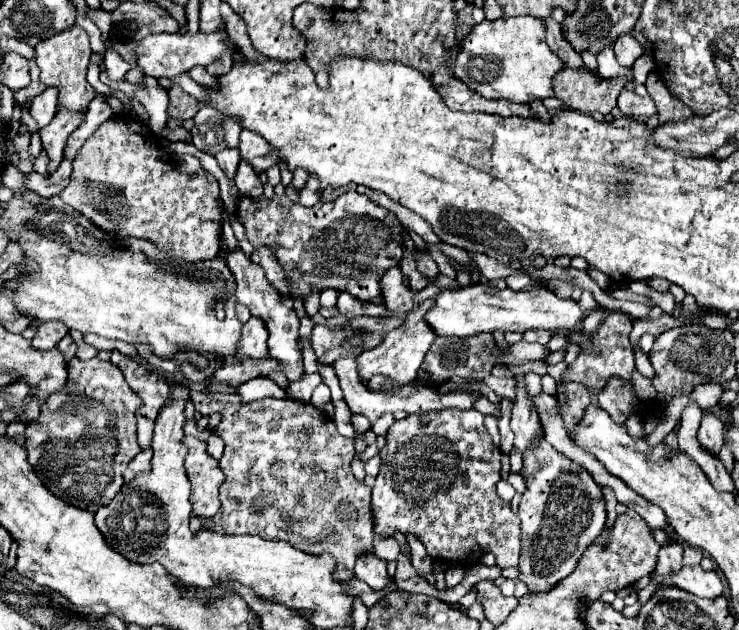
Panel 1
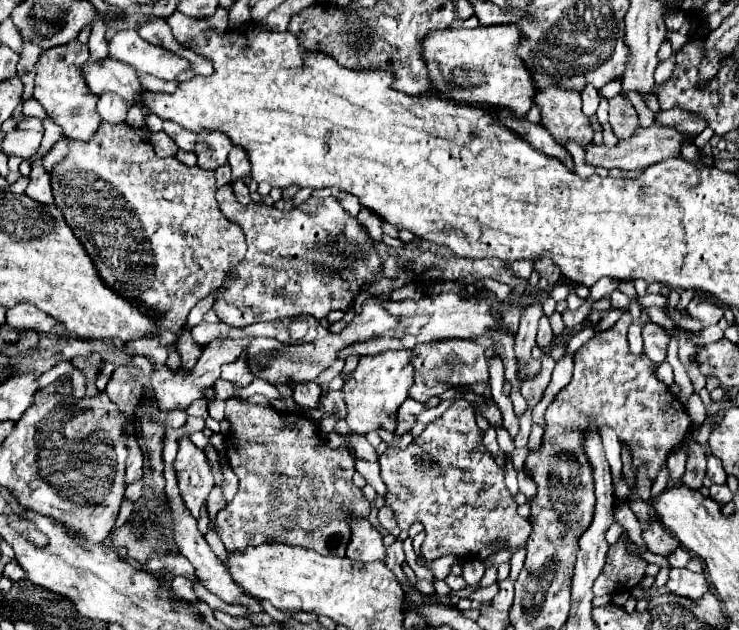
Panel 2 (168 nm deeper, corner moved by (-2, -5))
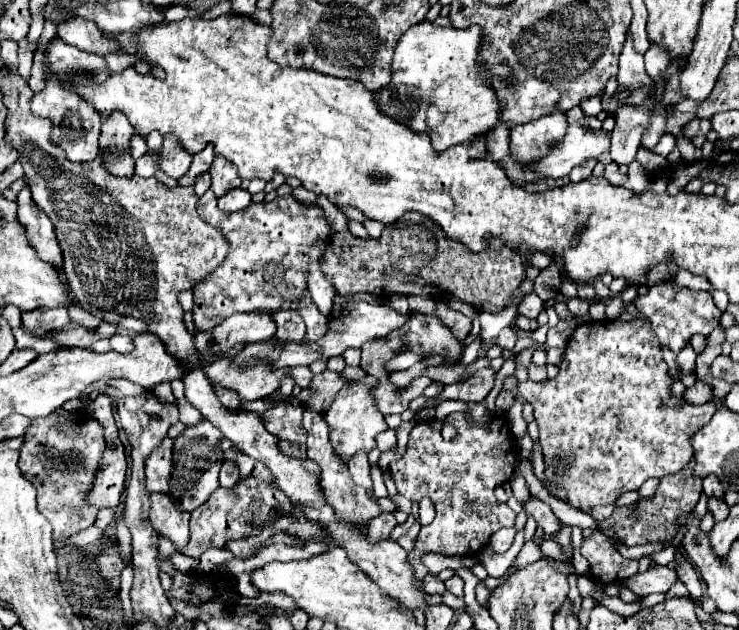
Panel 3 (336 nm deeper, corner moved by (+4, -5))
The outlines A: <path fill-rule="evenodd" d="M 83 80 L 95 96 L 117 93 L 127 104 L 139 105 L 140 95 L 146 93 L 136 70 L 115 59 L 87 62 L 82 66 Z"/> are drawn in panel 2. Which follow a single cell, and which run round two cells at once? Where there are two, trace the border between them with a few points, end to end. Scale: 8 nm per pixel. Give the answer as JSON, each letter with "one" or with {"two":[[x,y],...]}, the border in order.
{"A":"one"}

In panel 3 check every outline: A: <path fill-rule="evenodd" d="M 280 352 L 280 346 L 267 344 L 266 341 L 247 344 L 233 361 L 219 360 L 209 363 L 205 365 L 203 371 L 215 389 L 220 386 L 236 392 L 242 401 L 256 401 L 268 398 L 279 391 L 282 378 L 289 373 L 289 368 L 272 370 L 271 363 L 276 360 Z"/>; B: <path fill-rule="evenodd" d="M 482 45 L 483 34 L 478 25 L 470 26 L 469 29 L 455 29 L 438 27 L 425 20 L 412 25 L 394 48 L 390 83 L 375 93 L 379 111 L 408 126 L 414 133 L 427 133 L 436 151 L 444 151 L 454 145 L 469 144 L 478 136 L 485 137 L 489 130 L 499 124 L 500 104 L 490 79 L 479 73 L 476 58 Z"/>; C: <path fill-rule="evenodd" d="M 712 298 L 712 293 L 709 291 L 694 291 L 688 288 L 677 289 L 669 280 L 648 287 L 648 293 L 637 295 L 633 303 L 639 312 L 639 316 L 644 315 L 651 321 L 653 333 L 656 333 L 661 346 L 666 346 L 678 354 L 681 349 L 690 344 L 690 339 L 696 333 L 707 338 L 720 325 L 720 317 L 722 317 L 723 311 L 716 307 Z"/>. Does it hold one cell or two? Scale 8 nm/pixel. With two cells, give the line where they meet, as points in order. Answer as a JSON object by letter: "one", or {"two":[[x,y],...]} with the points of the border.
{"A":"one","B":"one","C":"one"}

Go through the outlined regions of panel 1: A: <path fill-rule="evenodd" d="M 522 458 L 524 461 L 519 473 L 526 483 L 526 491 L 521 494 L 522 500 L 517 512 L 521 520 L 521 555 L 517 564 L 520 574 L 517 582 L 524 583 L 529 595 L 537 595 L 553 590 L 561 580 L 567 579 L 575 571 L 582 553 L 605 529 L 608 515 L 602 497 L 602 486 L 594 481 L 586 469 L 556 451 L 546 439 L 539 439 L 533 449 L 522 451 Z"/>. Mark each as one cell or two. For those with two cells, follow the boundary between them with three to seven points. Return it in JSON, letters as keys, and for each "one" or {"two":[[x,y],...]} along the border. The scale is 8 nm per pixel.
{"A":"one"}

